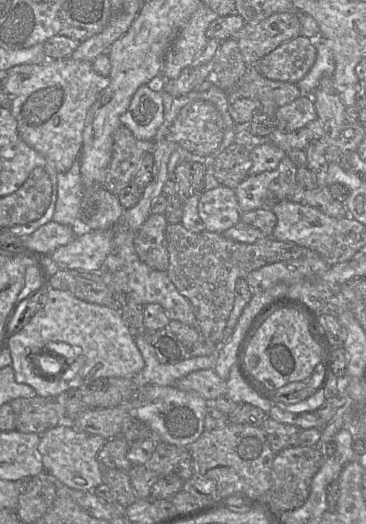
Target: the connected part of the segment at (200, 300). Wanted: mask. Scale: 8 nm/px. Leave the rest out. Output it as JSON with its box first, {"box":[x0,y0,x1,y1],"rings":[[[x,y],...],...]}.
{"box":[166,223,307,345],"rings":[[[181,223],[167,224],[166,247],[169,255],[167,274],[178,292],[193,305],[196,330],[202,339],[221,345],[223,332],[235,301],[236,281],[267,264],[300,258],[307,248],[289,241],[267,237],[255,243],[240,243],[220,233],[191,232]]]}

